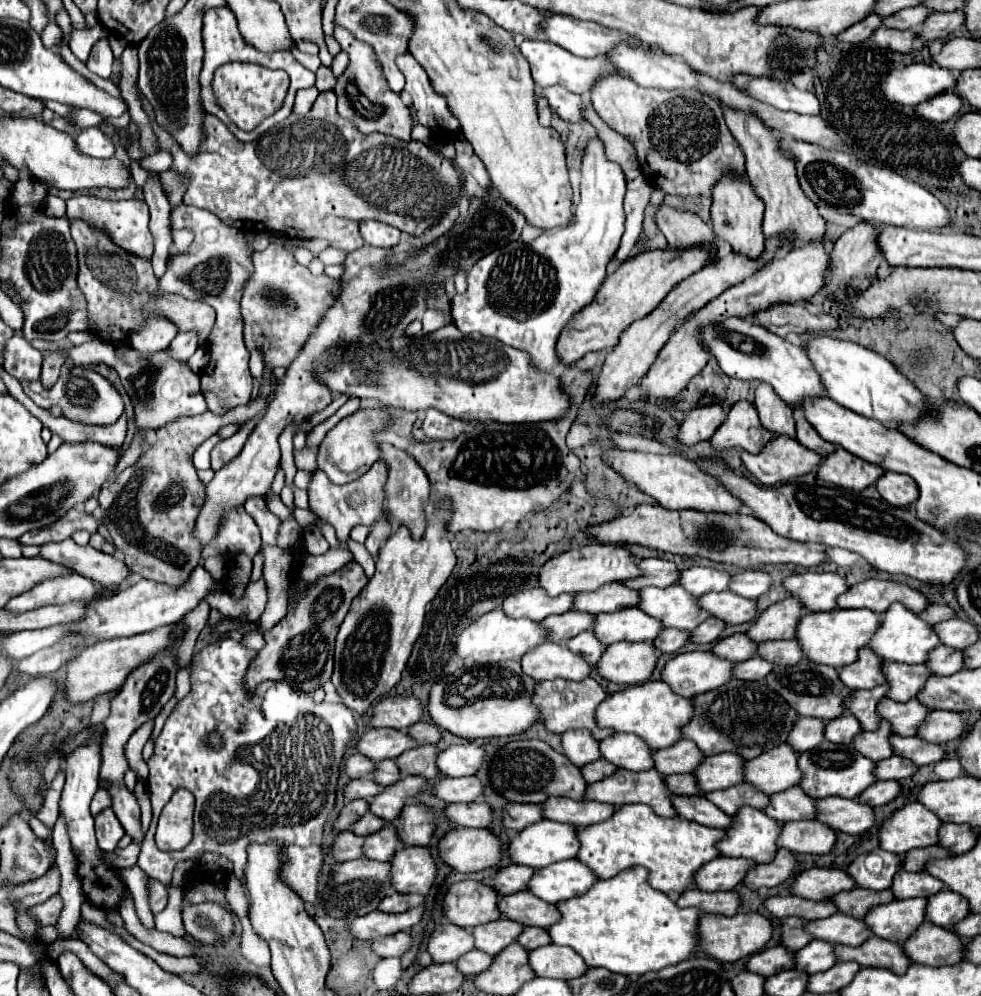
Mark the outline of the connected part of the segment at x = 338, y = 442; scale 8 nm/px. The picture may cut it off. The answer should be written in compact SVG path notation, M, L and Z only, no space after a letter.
M386 407L382 409L358 409L354 415L344 417L336 427L332 427L324 441L320 443L320 453L318 453L318 469L322 469L328 479L336 485L344 485L350 481L356 481L362 477L378 459L378 443L376 435L384 431L392 421L392 415Z

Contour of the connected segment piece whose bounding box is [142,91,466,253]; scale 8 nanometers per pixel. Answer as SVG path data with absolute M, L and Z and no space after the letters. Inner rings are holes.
M322 91L322 93L318 95L318 99L316 99L316 103L314 103L314 107L310 109L308 115L300 115L300 117L298 117L298 115L290 115L286 121L282 121L282 123L276 125L272 131L268 131L268 135L266 135L264 139L258 139L258 141L252 141L252 143L242 143L242 141L234 139L234 135L230 135L228 127L226 127L218 117L206 115L206 117L204 117L204 135L206 135L206 139L204 139L204 143L200 145L200 153L198 153L196 157L188 157L188 155L180 149L180 145L174 143L174 137L172 137L168 131L164 131L162 127L158 127L158 125L154 123L154 113L152 113L152 107L150 107L150 103L148 103L146 99L142 99L142 105L144 105L144 109L148 111L148 115L150 115L150 119L152 119L152 127L154 127L154 133L156 133L156 137L158 137L160 149L162 149L162 151L170 151L172 157L174 157L172 169L188 177L190 187L188 187L188 191L186 191L186 195L184 195L184 203L186 203L186 205L200 207L200 209L208 209L210 213L214 213L216 217L220 217L226 225L236 225L236 227L240 227L240 223L236 223L236 221L252 221L250 225L262 225L262 229L266 229L266 231L272 231L272 233L278 231L278 233L284 233L284 235L288 235L288 237L300 237L300 239L314 239L314 237L320 237L320 239L326 239L326 241L330 243L330 247L336 247L336 249L342 249L342 251L350 253L350 251L354 251L354 249L358 249L358 247L364 245L362 235L358 233L358 223L360 223L362 219L384 221L384 223L388 223L388 225L392 225L392 227L398 227L402 233L408 233L408 235L422 235L428 227L440 223L440 219L442 219L442 217L446 215L446 211L458 201L458 197L464 197L464 195L466 195L464 177L462 177L462 173L454 167L452 161L444 159L440 153L436 153L432 147L426 147L422 141L414 141L414 139L412 139L410 143L406 143L406 141L402 141L402 139L394 139L392 135L382 135L382 133L372 133L370 137L368 137L368 135L362 135L362 133L354 127L354 123L350 123L348 119L342 119L342 117L336 113L336 95L334 95L334 91ZM364 151L368 151L368 165L354 165L354 161L356 161Z

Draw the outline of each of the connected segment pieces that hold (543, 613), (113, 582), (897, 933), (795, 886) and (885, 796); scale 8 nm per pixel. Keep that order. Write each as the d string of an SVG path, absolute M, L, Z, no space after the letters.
M526 589L508 595L502 603L502 611L510 617L526 617L530 621L542 621L554 613L566 613L572 607L572 595L548 597L542 589Z
M64 539L58 543L44 543L40 547L40 555L54 563L66 563L66 567L86 573L90 579L98 581L102 587L118 589L120 583L130 575L124 561L114 555L106 555L90 545L76 545L72 539Z
M922 897L906 901L894 899L890 903L872 907L862 921L868 925L872 935L894 943L904 943L918 929L918 925L924 923L924 913L926 899Z
M812 867L796 875L794 883L790 885L790 893L814 901L830 899L840 891L850 891L856 887L852 877L840 869L826 869L826 867Z
M878 781L878 783L874 783L874 787L868 787L864 791L864 795L858 797L858 801L866 803L870 807L876 807L876 805L884 805L884 803L892 801L898 793L900 793L898 781Z

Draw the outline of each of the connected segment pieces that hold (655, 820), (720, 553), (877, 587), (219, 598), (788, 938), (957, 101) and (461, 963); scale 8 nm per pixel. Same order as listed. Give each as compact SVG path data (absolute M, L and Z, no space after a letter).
M620 805L610 819L590 827L578 827L580 851L576 859L584 861L598 879L610 879L632 865L640 865L648 869L650 887L664 893L682 893L692 887L694 873L704 863L718 857L716 841L724 837L722 833L722 829L704 827L682 817L658 817L646 805Z
M638 505L628 515L618 515L612 521L598 523L584 529L586 535L600 543L610 545L644 545L656 551L682 555L682 557L702 557L724 565L736 565L744 569L754 569L760 565L776 565L776 563L792 563L802 567L816 567L828 559L824 551L812 551L800 541L792 541L776 535L764 521L756 519L748 513L704 513L694 509L670 511L660 505Z
M868 579L868 581L852 585L850 591L846 591L846 595L840 595L838 607L840 609L864 607L874 611L876 615L882 615L894 601L902 603L904 607L910 607L910 611L914 613L920 613L928 605L928 599L920 591L910 589L904 583Z
M264 579L248 583L244 595L234 599L226 593L214 593L208 599L208 605L228 617L246 617L249 621L258 621L266 607L266 583Z
M786 917L782 919L780 925L780 943L788 949L788 951L798 951L804 945L808 945L812 941L812 937L808 933L804 933L804 921L798 917Z
M948 91L946 95L934 95L934 99L926 99L926 103L914 105L916 115L928 119L928 121L948 121L954 117L962 107L962 99Z
M474 949L474 951L468 951L466 955L462 955L462 959L456 961L456 967L462 971L462 975L472 977L472 975L478 975L484 969L488 969L490 963L492 963L492 957L490 955Z

